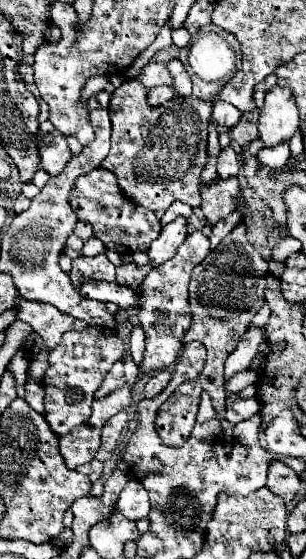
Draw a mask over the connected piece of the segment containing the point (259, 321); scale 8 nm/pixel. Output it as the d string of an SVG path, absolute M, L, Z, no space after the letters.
M264 302L260 309L260 313L254 317L254 321L250 323L250 329L262 329L266 323L268 323L269 317L271 314L271 310L269 305Z

